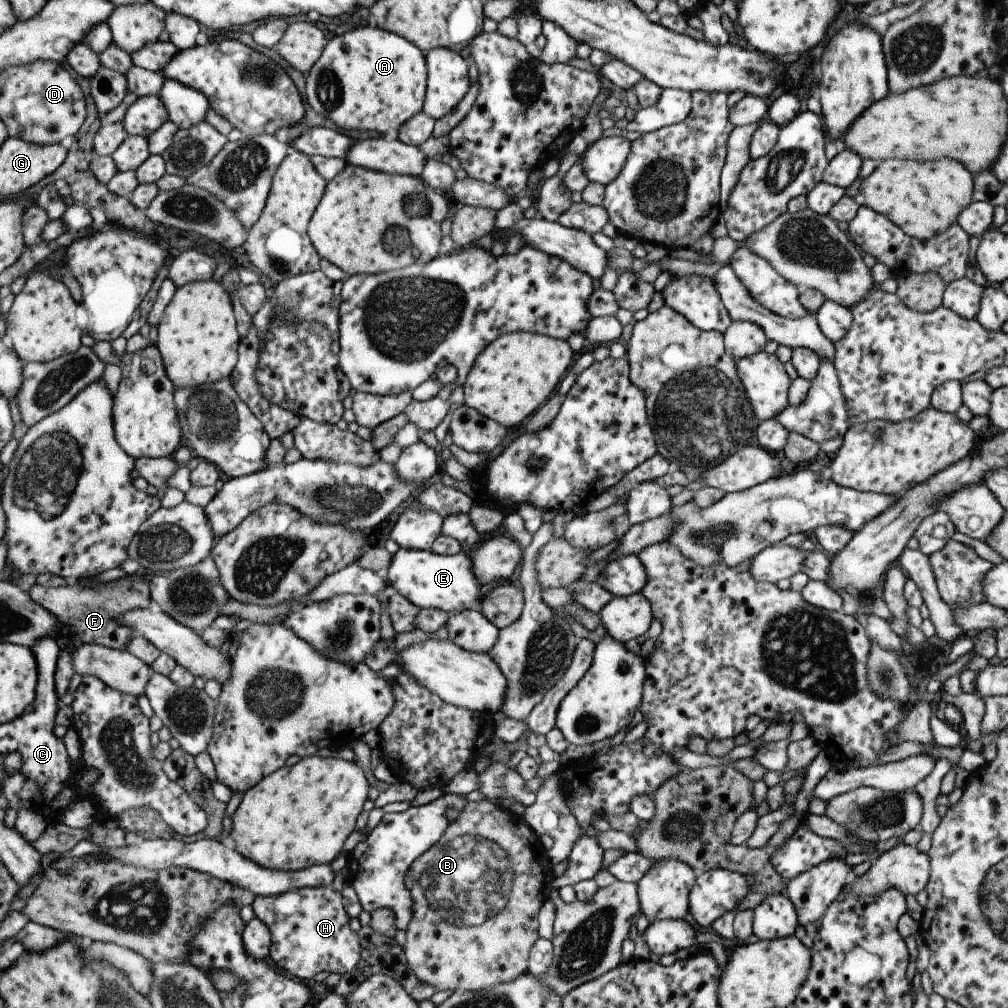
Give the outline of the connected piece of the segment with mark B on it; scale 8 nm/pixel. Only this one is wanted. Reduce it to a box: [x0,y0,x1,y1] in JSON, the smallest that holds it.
[402,799,553,992]

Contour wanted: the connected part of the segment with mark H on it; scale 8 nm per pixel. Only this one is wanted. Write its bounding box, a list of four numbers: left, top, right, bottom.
[250,886,360,980]

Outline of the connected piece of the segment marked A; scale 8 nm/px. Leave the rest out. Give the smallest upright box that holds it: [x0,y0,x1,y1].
[304,27,426,134]

